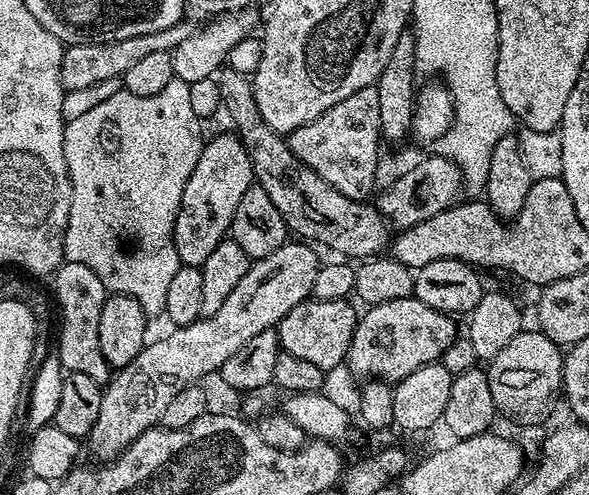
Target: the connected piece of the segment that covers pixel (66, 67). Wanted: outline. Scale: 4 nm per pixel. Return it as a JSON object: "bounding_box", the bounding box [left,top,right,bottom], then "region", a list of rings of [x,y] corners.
{"bounding_box":[61,18,195,92],"region":[[[182,18],[167,30],[155,30],[155,34],[135,34],[135,38],[123,38],[115,42],[95,42],[94,44],[70,44],[61,53],[61,87],[65,92],[83,90],[83,86],[95,86],[95,82],[107,82],[124,77],[126,70],[137,60],[159,52],[173,52],[175,46],[195,31],[188,19]]]}

